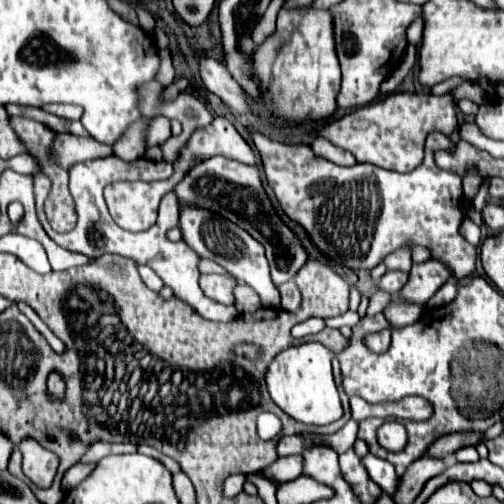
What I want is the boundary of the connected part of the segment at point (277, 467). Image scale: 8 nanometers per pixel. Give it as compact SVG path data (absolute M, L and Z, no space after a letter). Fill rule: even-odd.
M295 455L295 457L279 457L275 465L269 465L269 469L265 469L263 473L273 481L285 483L301 475L301 469L303 469L303 459L301 455Z

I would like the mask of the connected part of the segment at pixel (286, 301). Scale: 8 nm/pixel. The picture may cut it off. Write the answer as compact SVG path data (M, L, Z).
M293 281L281 285L279 293L281 293L281 307L285 311L299 309L299 305L301 305L301 293L299 293L299 287Z

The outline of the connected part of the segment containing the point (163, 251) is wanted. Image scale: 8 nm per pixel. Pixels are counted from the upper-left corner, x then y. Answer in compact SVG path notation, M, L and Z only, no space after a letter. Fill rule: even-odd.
M109 155L109 157L103 157L103 159L91 159L91 161L75 163L69 169L69 191L71 191L71 197L75 201L75 213L77 213L75 229L71 233L55 233L51 229L51 225L47 223L45 213L43 213L43 201L45 201L47 193L49 193L51 183L49 183L49 179L45 175L43 177L35 177L37 217L39 217L41 225L43 225L43 229L47 231L47 235L57 245L61 245L63 249L69 249L69 251L75 251L75 253L83 253L83 255L87 255L91 259L97 259L97 257L101 257L105 253L117 253L117 255L133 259L135 263L149 265L163 279L163 283L173 289L175 297L179 297L181 301L189 303L203 319L219 321L219 323L233 321L239 315L235 307L227 307L223 303L217 303L217 301L205 297L205 293L199 289L199 269L197 269L199 257L197 257L197 253L193 249L187 249L185 241L173 243L165 235L169 229L179 225L179 203L177 203L175 193L167 193L161 199L157 223L153 227L149 227L147 231L141 231L141 233L131 233L131 231L121 229L111 219L111 215L107 211L103 189L109 183L115 183L115 181L137 181L137 179L141 179L141 181L161 181L161 179L171 177L171 173L173 173L173 165L167 163L167 161L155 163L155 161L149 161L149 159L137 159L133 163L125 163L125 161L117 159L115 155Z

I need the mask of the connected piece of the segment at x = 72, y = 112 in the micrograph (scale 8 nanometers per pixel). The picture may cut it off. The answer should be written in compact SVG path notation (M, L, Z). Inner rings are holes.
M43 105L43 109L63 119L81 119L83 115L83 109L79 109L79 105Z

